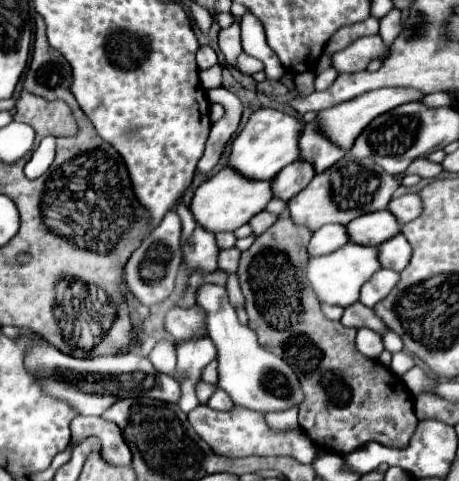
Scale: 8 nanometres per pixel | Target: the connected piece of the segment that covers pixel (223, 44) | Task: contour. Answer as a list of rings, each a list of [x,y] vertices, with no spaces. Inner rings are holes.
[[[233,16],[233,24],[219,32],[219,48],[229,66],[235,66],[235,58],[241,54],[241,18]]]

